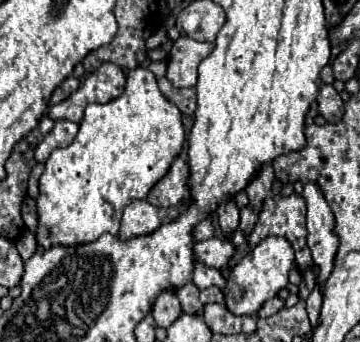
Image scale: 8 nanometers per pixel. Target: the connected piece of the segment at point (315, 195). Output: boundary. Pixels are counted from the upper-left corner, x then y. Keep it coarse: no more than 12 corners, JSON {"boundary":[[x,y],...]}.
{"boundary":[[305,183],[307,245],[319,283],[339,247],[333,213],[315,183]]}

